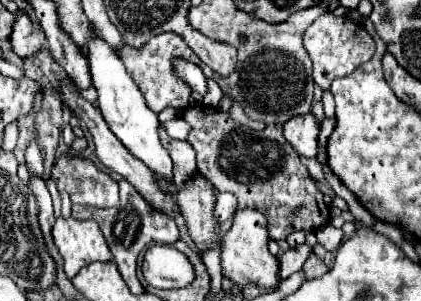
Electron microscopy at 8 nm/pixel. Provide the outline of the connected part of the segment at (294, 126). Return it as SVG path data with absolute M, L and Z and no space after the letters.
M311 112L299 114L285 122L285 138L299 156L307 158L317 156L317 134L319 134L319 124Z

